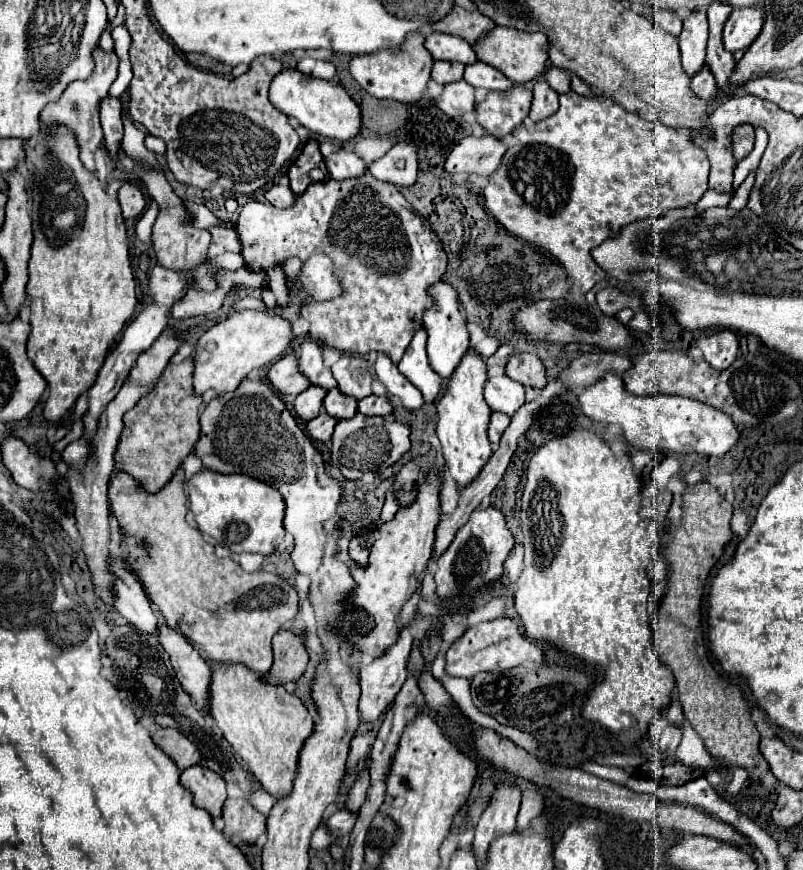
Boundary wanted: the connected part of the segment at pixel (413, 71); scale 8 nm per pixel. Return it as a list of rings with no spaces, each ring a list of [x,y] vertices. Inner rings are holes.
[[[413,32],[413,36],[409,36],[409,40],[405,40],[405,44],[401,44],[401,48],[397,50],[381,50],[375,54],[353,56],[349,62],[349,72],[361,84],[361,88],[375,98],[397,100],[403,104],[417,102],[427,90],[427,82],[431,78],[431,66],[433,66],[433,58],[425,50],[423,40],[425,36],[421,32]]]

